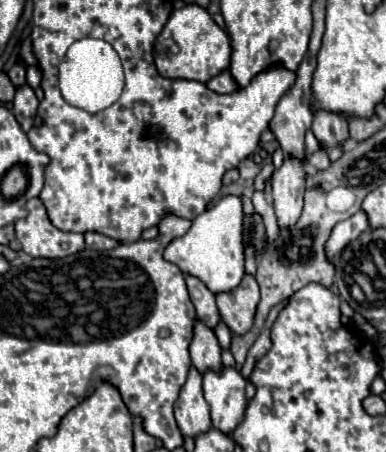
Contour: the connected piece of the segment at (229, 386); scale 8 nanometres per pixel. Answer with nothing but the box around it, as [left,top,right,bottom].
[204,366,246,434]

